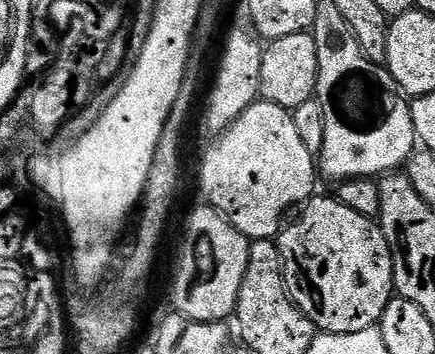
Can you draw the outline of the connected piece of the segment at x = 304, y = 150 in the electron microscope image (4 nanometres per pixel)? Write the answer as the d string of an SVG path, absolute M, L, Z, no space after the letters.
M257 99L246 111L242 111L242 115L234 124L228 129L225 129L224 132L219 134L213 141L216 142L213 143L212 150L205 155L204 162L200 165L200 185L204 188L205 195L208 196L207 204L211 206L211 208L223 213L224 216L227 217L228 222L235 227L243 237L247 237L252 241L267 241L275 238L285 224L286 218L284 218L284 212L286 212L287 209L294 208L293 210L295 210L297 207L303 206L305 202L313 196L314 190L312 190L312 188L316 185L316 177L318 178L318 165L314 160L314 154L306 147L306 143L302 143L302 138L298 135L298 127L294 127L292 113L269 101Z

